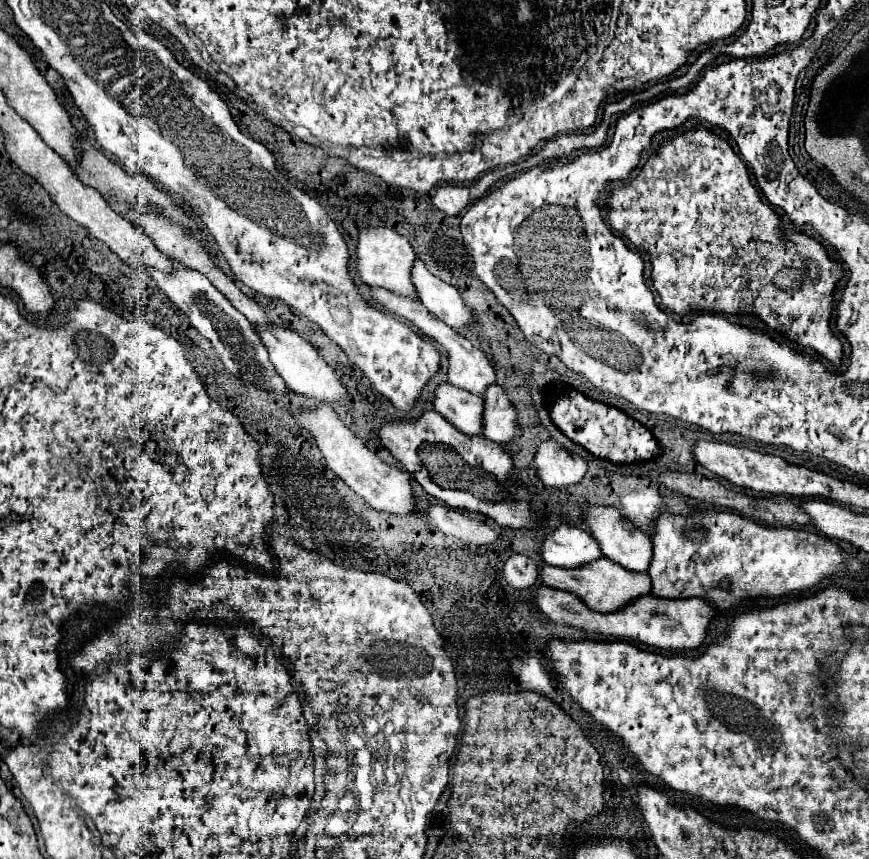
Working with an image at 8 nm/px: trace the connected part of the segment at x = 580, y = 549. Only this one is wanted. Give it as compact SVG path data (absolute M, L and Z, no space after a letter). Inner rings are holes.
M562 524L542 540L542 558L550 566L580 568L604 558L596 538L578 526Z

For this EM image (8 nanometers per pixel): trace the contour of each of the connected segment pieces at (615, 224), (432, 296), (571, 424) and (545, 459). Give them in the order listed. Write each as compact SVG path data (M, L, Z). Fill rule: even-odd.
M700 126L664 144L634 180L612 192L608 222L618 234L634 242L636 248L644 246L652 262L654 288L668 310L680 316L696 310L728 312L730 316L752 312L768 328L788 328L788 340L814 350L832 366L840 366L842 342L830 330L830 314L834 286L844 276L842 266L830 260L826 248L814 238L782 232L778 214L760 200L750 184L744 162L714 132ZM778 272L780 280L774 280Z
M416 260L412 280L418 290L420 302L428 308L430 314L440 318L454 330L474 324L474 312L464 304L458 290L452 284L446 284L444 280L430 274L424 262Z
M568 390L568 396L558 398L556 394L550 396L548 412L552 422L576 444L584 446L590 454L604 458L612 464L632 464L632 462L648 462L662 454L662 446L650 434L646 426L638 420L626 416L614 406L606 406L602 402L586 398L582 392Z
M548 440L538 448L534 456L534 464L538 468L540 480L546 486L578 484L588 470L588 464L584 458L570 454L554 440Z

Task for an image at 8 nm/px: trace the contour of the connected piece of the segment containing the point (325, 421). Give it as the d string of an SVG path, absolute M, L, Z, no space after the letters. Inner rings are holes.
M322 404L316 410L298 412L296 420L314 434L316 444L318 444L320 452L324 454L328 466L358 496L362 496L372 508L392 512L392 514L416 514L416 516L420 516L420 510L416 506L416 498L412 492L412 484L410 484L410 474L400 470L400 468L384 464L374 452L370 452L360 438L352 436L352 432L342 424L342 420L336 416L336 412L332 410L330 404Z

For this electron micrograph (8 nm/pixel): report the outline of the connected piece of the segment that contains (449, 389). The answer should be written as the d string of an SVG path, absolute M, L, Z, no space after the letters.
M448 382L440 384L434 400L436 412L440 412L456 430L466 436L482 436L482 416L484 400L480 396L468 394Z

